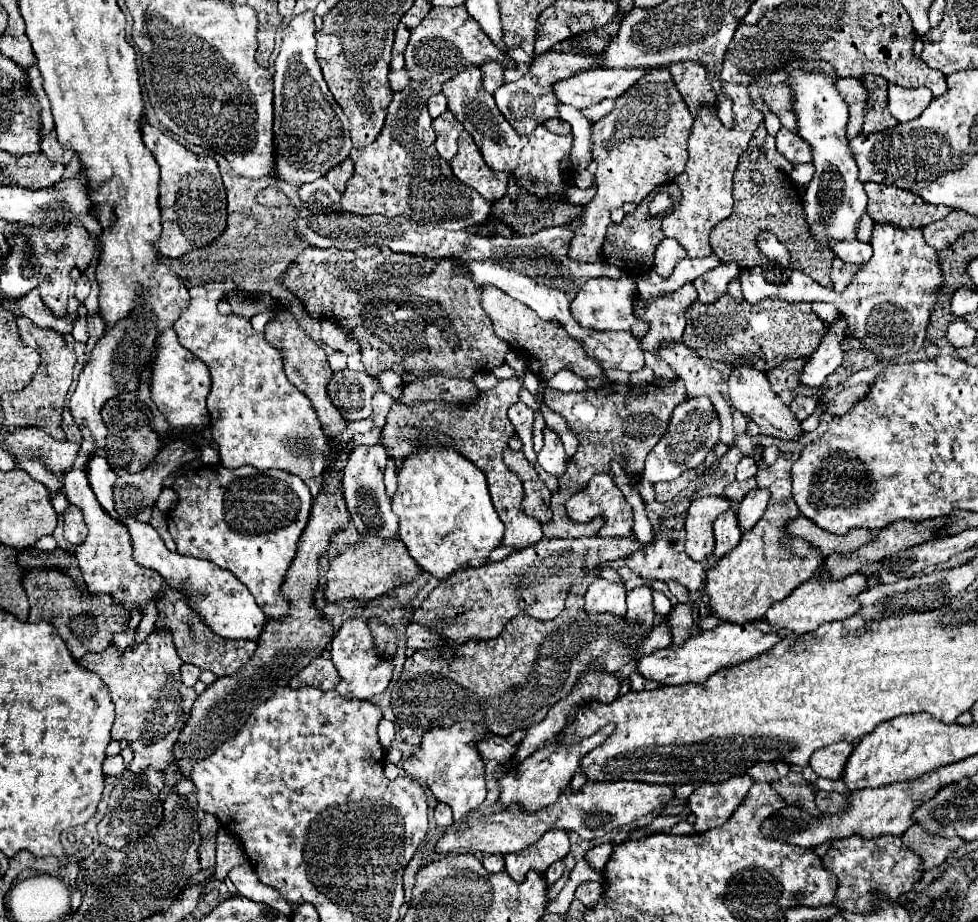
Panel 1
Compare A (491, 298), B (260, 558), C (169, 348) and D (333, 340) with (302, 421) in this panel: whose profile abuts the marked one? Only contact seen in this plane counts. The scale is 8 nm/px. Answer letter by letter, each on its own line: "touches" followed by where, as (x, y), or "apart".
A: apart
B: touches (264, 470)
C: touches (204, 363)
D: apart

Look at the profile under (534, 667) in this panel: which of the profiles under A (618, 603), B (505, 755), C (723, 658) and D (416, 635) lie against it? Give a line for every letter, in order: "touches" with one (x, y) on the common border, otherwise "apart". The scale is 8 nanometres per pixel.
A: touches (600, 612)
B: touches (500, 735)
C: touches (653, 650)
D: touches (427, 649)

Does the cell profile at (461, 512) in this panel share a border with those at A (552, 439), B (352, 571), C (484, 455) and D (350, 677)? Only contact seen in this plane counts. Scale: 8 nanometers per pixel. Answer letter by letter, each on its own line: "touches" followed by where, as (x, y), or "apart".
A: apart
B: touches (409, 554)
C: touches (477, 468)
D: apart

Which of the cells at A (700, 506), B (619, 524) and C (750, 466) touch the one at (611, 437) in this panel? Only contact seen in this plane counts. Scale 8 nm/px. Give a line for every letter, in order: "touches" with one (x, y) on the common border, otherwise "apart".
A: apart
B: touches (592, 518)
C: apart

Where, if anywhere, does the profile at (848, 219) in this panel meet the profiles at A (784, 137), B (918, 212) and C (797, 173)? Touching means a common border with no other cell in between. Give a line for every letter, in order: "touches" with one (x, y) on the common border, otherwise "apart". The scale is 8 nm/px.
A: touches (806, 143)
B: touches (866, 197)
C: touches (813, 173)

